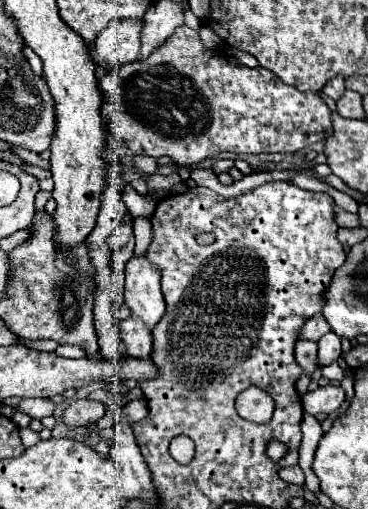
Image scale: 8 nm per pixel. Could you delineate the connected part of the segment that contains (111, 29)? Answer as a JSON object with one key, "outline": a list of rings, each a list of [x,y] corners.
{"outline":[[[112,21],[94,39],[92,57],[108,71],[132,63],[140,57],[140,29],[142,21]]]}

